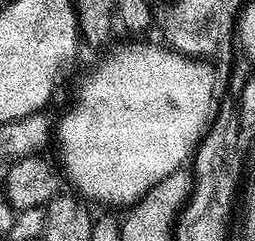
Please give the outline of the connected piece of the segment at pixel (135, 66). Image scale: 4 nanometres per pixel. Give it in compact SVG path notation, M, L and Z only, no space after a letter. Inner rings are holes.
M124 45L121 49L116 49L113 53L108 53L84 78L80 81L80 86L76 89L76 105L72 105L64 113L64 118L60 121L60 126L54 129L54 141L60 144L60 161L64 164L64 173L68 176L68 181L77 189L75 192L81 198L89 197L92 201L97 201L100 205L125 205L131 207L140 198L145 197L152 188L166 175L170 175L175 169L181 168L185 164L184 160L191 158L196 152L197 144L204 136L213 116L214 104L212 100L216 97L216 77L212 74L212 69L207 65L207 60L193 59L191 56L183 57L183 52L175 48L167 47L163 49L160 45Z

